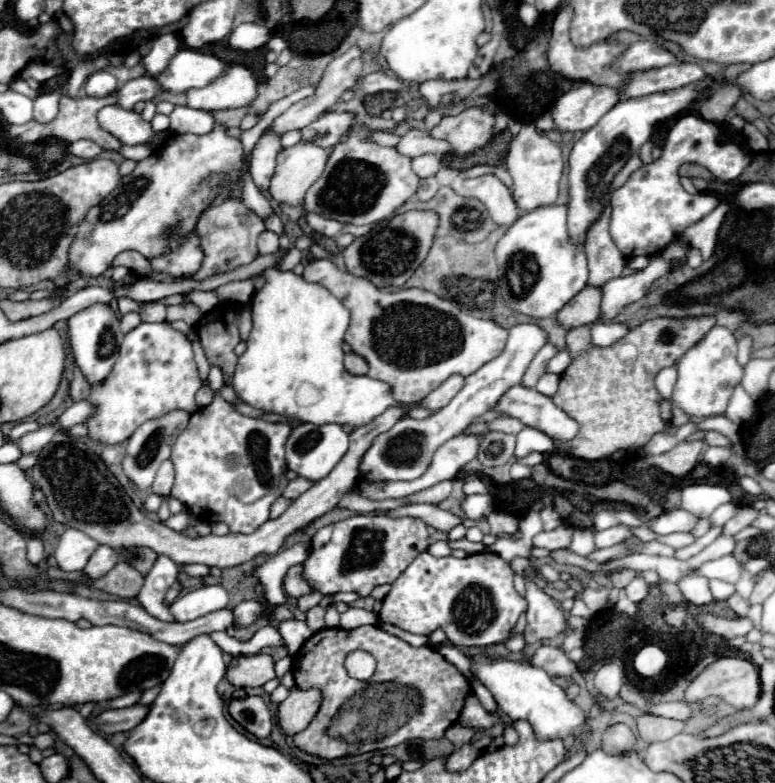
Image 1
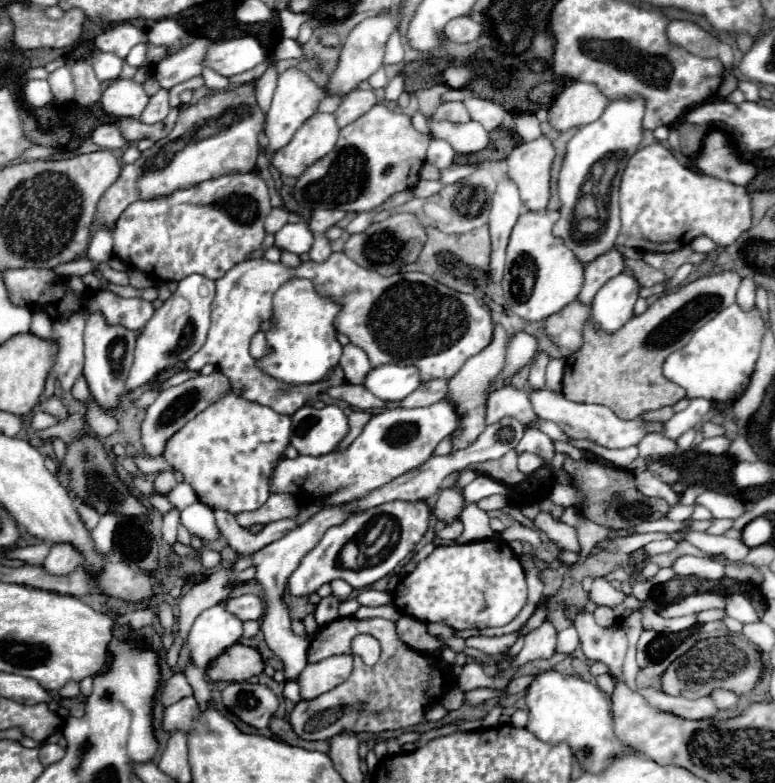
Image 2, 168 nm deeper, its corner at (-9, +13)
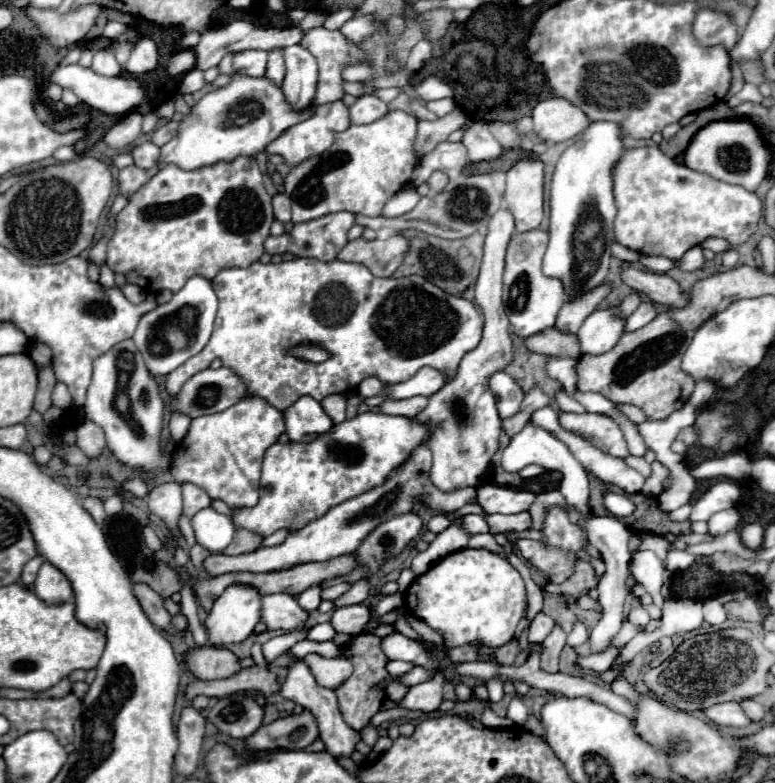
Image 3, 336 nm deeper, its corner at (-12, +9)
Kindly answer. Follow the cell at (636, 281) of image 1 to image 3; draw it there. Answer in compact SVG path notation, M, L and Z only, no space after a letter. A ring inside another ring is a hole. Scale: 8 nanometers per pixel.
M597 308L593 314L585 318L577 332L579 352L585 354L603 354L611 350L623 334L625 320L617 316L617 308Z

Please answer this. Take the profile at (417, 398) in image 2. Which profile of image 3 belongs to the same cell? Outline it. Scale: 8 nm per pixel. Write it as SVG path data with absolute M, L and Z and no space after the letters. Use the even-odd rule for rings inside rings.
M405 398L401 402L381 402L379 410L383 414L391 414L391 416L405 416L405 418L413 418L417 416L423 408L427 406L427 398Z

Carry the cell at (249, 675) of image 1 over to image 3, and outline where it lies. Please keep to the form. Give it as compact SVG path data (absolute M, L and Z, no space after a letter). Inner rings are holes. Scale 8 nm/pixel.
M215 646L193 648L185 654L183 660L187 670L193 672L193 676L199 680L229 678L241 670L239 658L233 652L225 648L215 648Z

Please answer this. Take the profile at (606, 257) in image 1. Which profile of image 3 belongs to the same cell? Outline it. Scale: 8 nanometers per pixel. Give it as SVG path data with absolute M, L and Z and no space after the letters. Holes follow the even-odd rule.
M601 284L601 286L581 294L579 298L565 302L565 306L557 314L555 328L565 334L577 334L583 320L605 300L607 294L609 294L609 286Z

